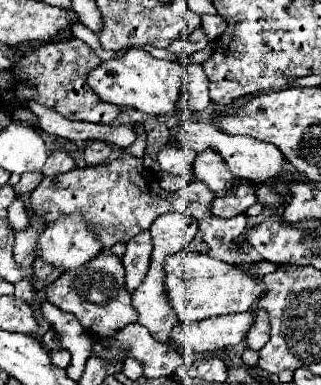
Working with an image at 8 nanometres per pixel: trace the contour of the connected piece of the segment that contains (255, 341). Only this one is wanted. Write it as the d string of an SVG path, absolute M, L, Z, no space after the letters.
M256 309L254 311L254 323L252 323L252 329L248 331L246 339L248 339L248 347L250 349L260 349L266 339L270 337L270 325L268 325L268 315L264 309Z

